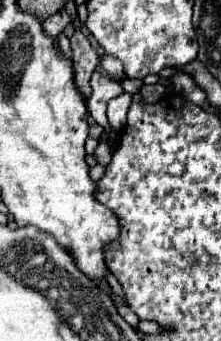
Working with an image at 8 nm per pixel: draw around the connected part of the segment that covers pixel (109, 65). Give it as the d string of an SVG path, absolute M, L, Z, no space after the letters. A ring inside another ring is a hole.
M112 55L100 57L100 67L102 67L106 73L112 73L116 81L122 81L122 79L126 77L124 71L122 71L122 63L120 63L116 57L112 57Z

